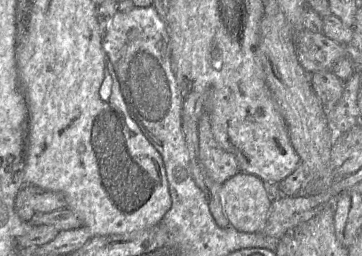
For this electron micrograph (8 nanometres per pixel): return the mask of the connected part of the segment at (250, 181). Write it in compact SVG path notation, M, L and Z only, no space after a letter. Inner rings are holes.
M239 172L225 181L220 198L230 226L246 233L262 230L273 202L264 182L246 172Z

